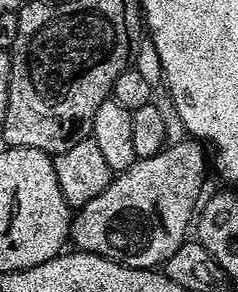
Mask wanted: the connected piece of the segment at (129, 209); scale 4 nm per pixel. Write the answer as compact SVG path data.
M187 138L178 144L170 144L155 154L140 157L127 170L116 173L103 194L95 194L95 198L91 198L91 202L84 204L72 217L72 247L105 256L132 268L156 269L164 265L165 260L171 258L190 235L202 199L201 187L205 184L205 151L207 148L202 141Z

